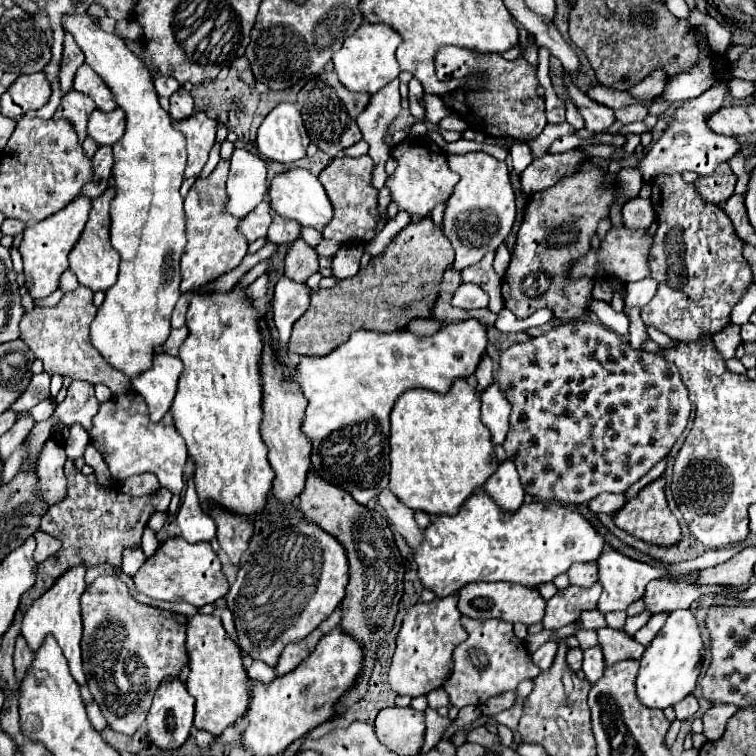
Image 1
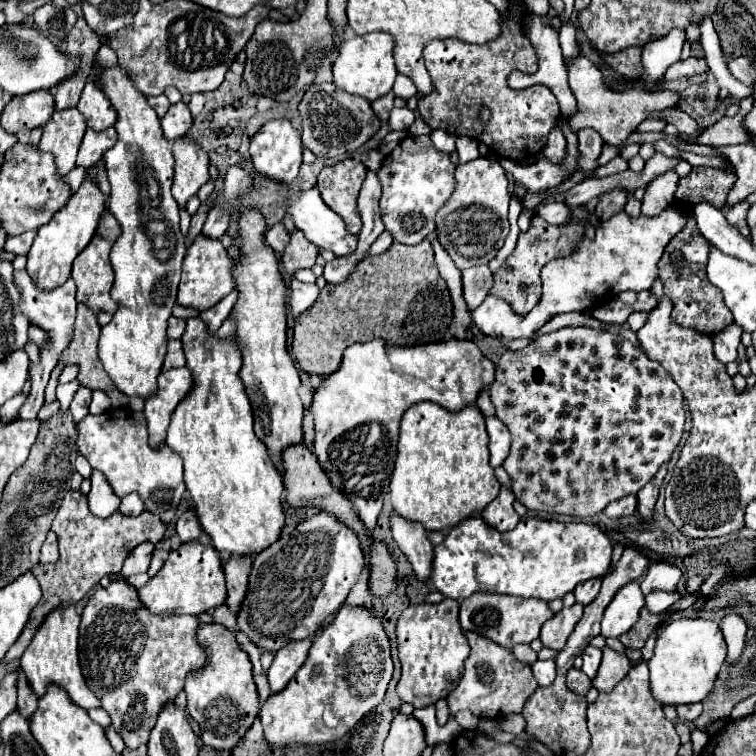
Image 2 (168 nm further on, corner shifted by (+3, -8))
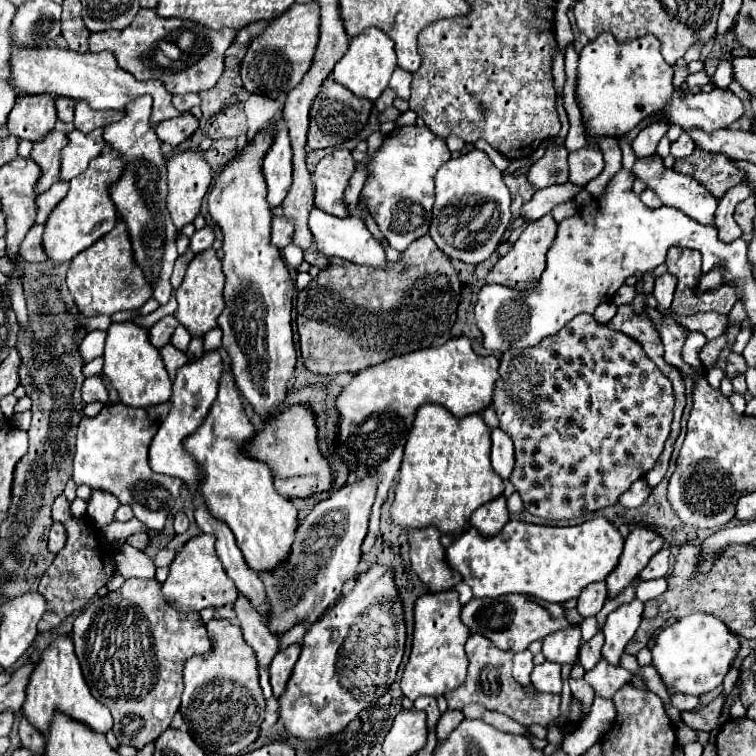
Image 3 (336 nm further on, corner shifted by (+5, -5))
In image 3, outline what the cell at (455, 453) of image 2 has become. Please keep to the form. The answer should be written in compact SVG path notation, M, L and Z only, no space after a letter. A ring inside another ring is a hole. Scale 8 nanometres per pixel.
M433 403L419 407L399 469L399 485L391 505L393 521L405 529L433 525L441 533L453 535L469 523L477 507L499 497L505 487L489 461L489 431L481 415L455 419L445 407Z

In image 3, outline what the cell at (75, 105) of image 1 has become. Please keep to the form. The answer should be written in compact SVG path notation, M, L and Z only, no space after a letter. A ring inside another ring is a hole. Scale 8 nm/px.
M49 131L39 143L33 143L31 159L39 163L43 175L35 187L37 193L47 191L53 183L59 181L59 167L61 167L61 151L67 145L67 133L65 131Z

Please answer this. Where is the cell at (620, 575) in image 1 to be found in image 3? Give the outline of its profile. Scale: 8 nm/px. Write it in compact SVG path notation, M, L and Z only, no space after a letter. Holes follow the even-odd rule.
M633 599L629 603L619 605L615 611L607 615L603 635L605 635L605 645L603 645L603 657L619 665L619 657L627 645L627 641L635 635L639 621L643 613L643 603L639 599Z

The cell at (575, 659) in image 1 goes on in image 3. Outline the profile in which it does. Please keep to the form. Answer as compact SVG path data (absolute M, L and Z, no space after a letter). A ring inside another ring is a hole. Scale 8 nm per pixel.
M569 679L569 685L571 685L571 693L573 697L577 697L581 703L583 703L583 711L587 713L591 703L593 703L593 697L595 697L595 691L587 685L585 679Z

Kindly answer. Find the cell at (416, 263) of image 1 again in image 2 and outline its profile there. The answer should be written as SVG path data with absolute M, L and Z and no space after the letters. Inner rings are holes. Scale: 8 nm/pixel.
M427 238L417 246L405 246L395 242L387 252L363 258L345 282L327 284L319 292L317 302L297 316L293 336L293 356L303 372L329 376L341 366L343 352L351 344L357 342L363 344L375 338L385 340L389 346L417 346L429 342L443 342L451 318L453 318L453 302L449 296L449 288L435 266L431 242Z

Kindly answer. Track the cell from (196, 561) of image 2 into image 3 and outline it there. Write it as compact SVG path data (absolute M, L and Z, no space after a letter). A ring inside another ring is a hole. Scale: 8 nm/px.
M197 535L191 537L181 551L175 555L169 565L169 575L165 583L161 583L161 591L171 605L179 607L195 607L191 611L201 611L205 607L221 607L233 603L239 595L235 583L227 577L217 553L215 553L215 537L213 535Z

